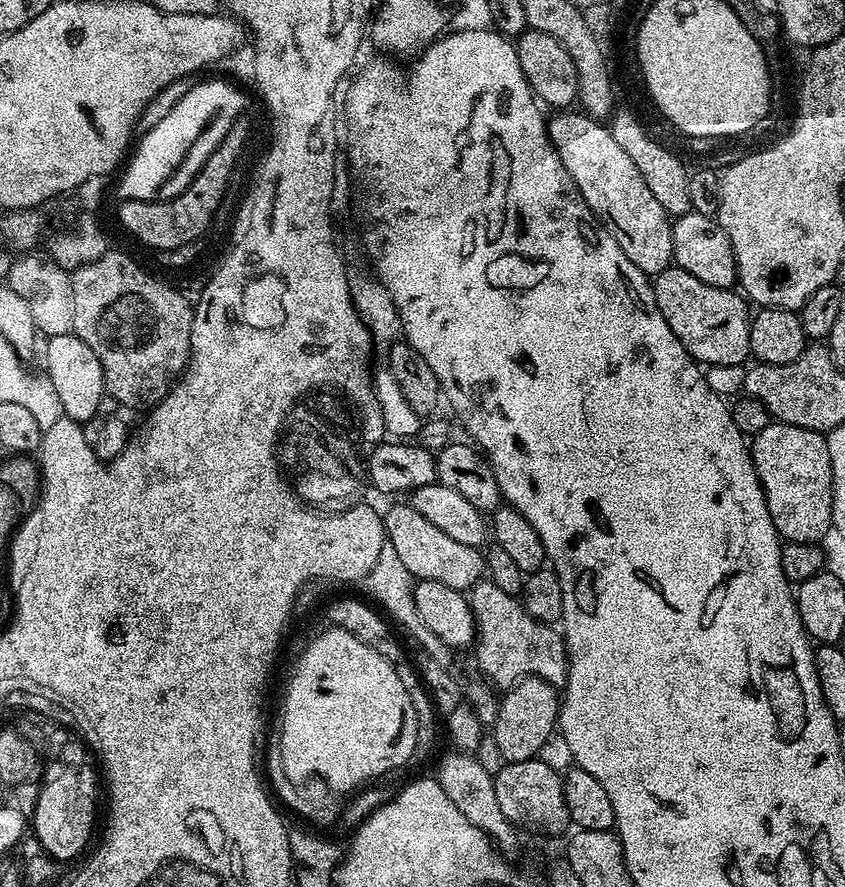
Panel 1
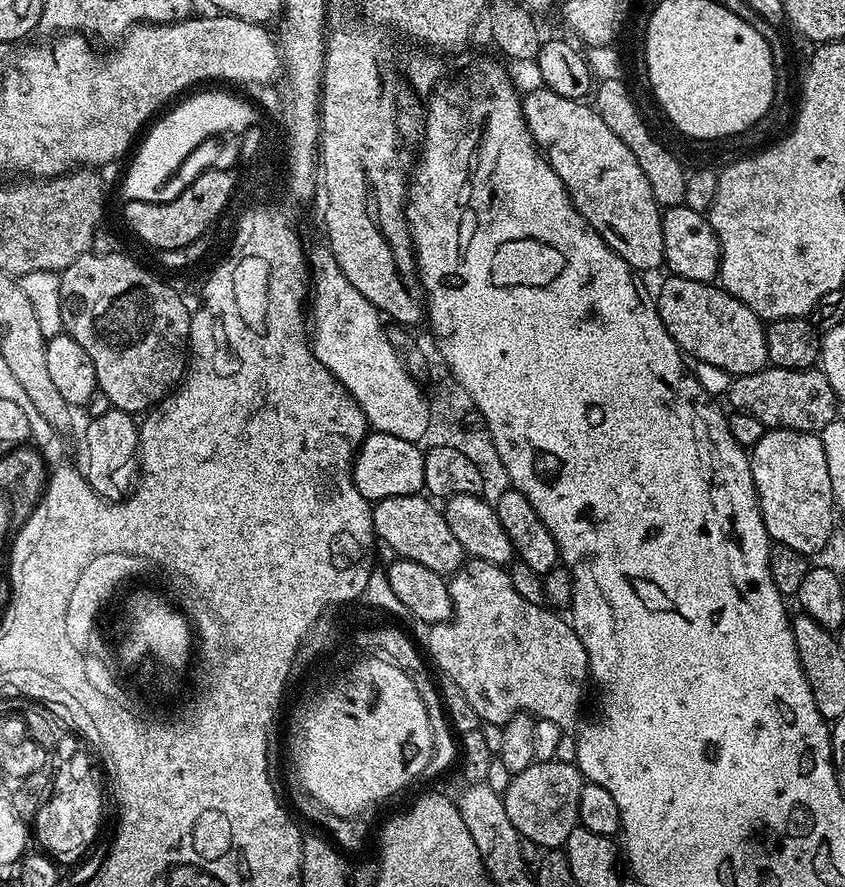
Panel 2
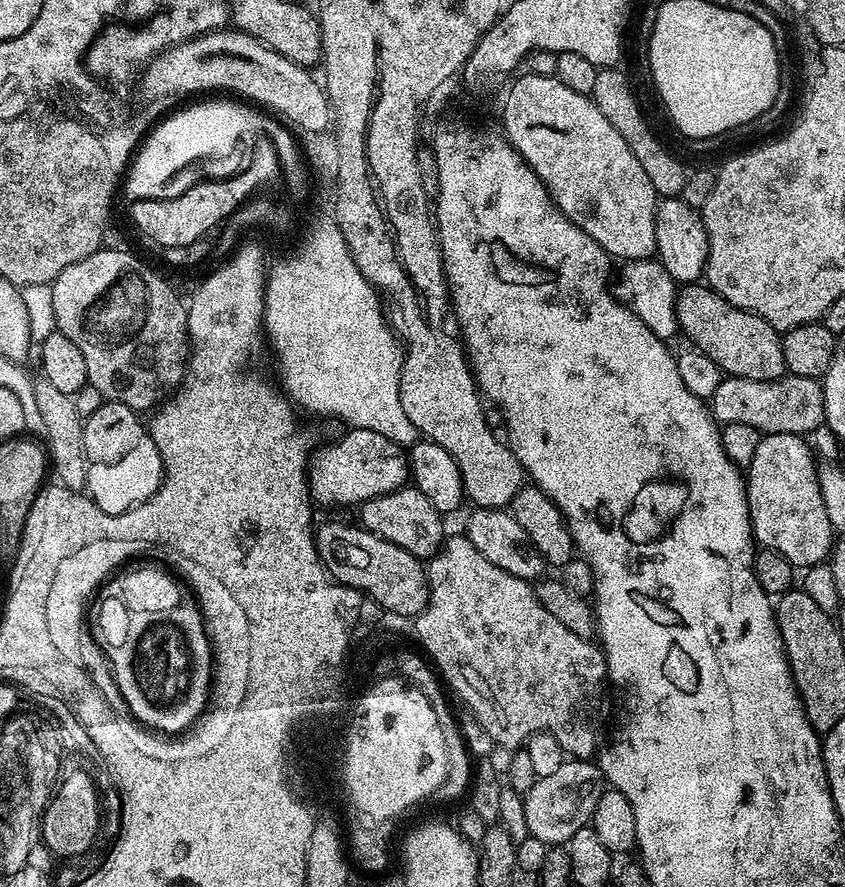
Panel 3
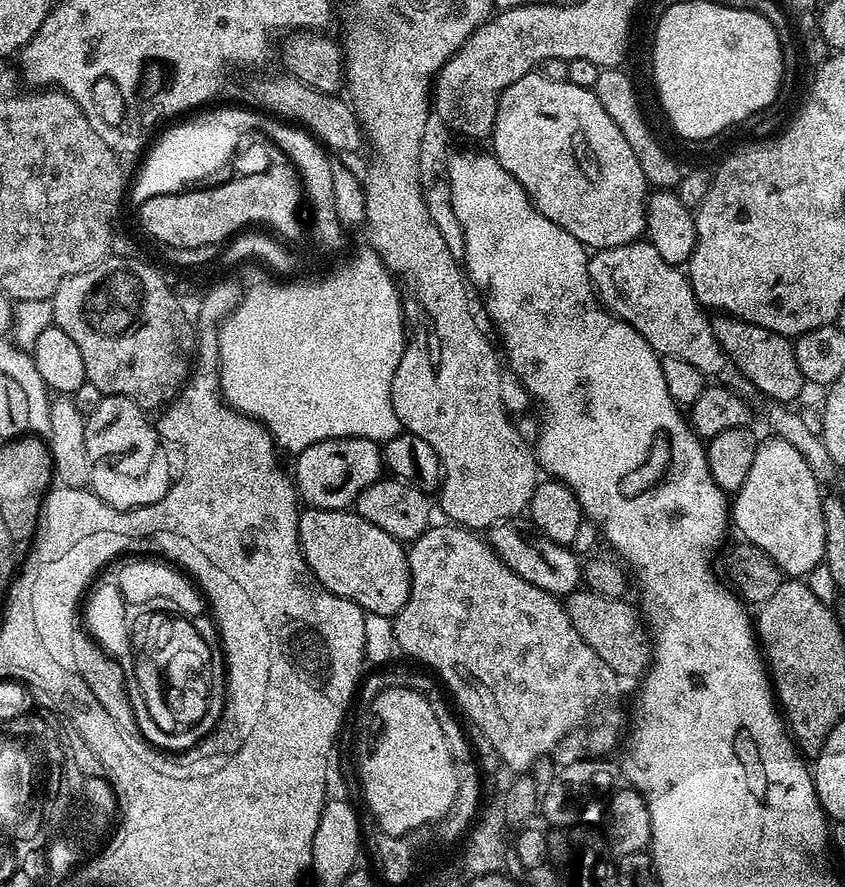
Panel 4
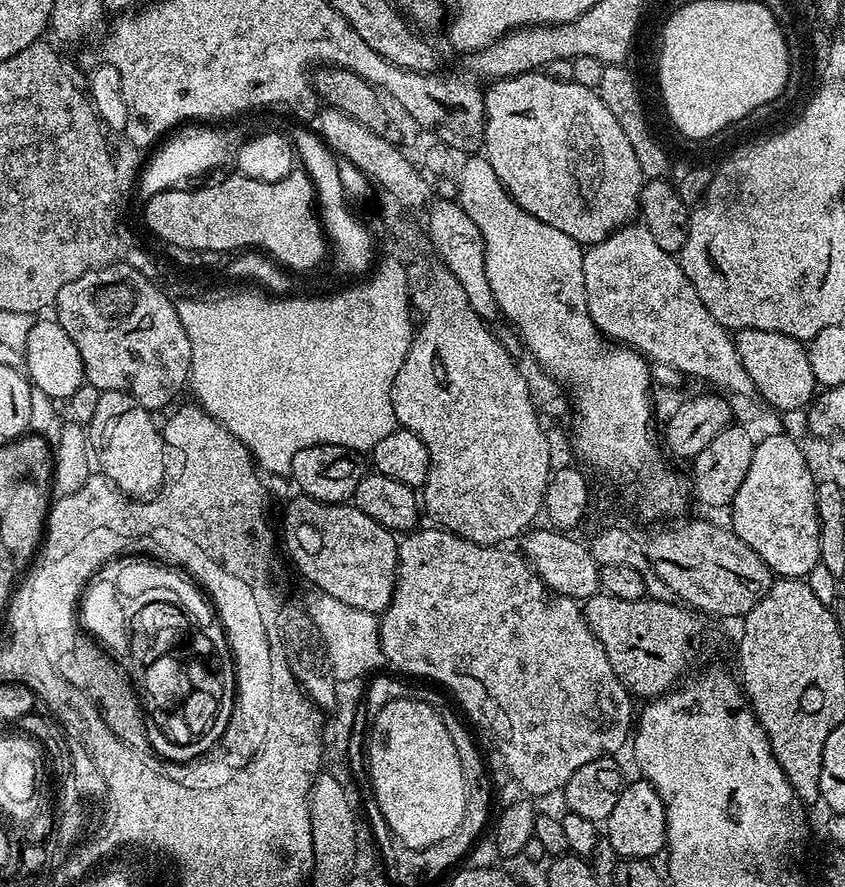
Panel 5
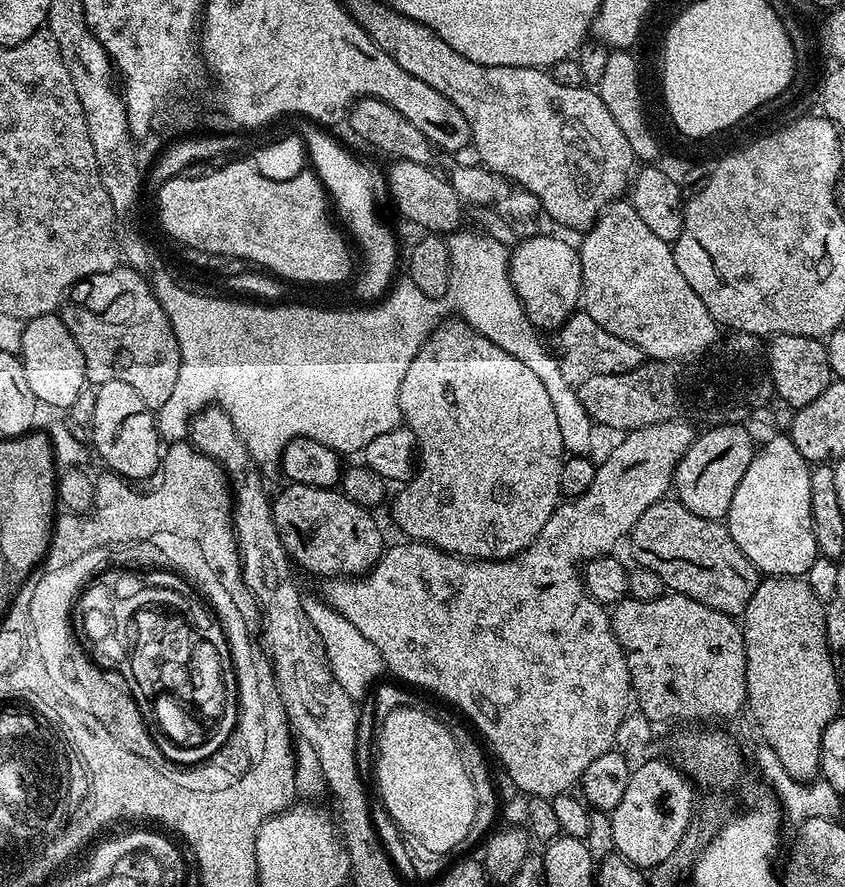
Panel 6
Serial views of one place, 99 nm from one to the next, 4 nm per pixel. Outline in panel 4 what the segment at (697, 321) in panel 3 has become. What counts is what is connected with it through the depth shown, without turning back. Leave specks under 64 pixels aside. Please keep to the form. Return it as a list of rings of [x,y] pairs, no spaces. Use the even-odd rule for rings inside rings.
[[[720,314],[711,321],[714,334],[717,336],[718,342],[721,344],[722,350],[725,352],[727,359],[741,372],[743,379],[752,384],[753,389],[757,393],[759,391],[764,396],[769,396],[769,401],[775,402],[777,405],[791,405],[791,400],[796,400],[800,396],[800,391],[806,388],[806,381],[802,370],[798,370],[798,358],[796,357],[796,349],[793,341],[787,336],[779,336],[770,330],[766,330],[757,324],[751,324],[745,320],[740,320],[737,316],[729,316]]]

